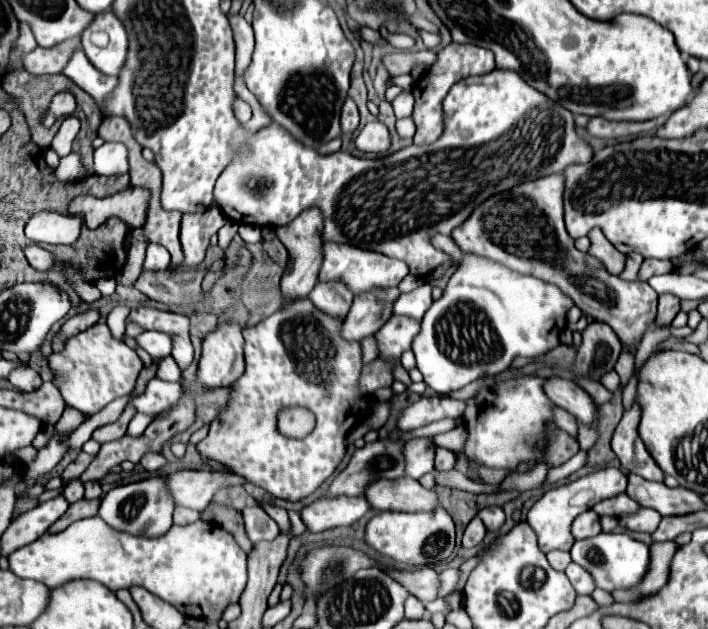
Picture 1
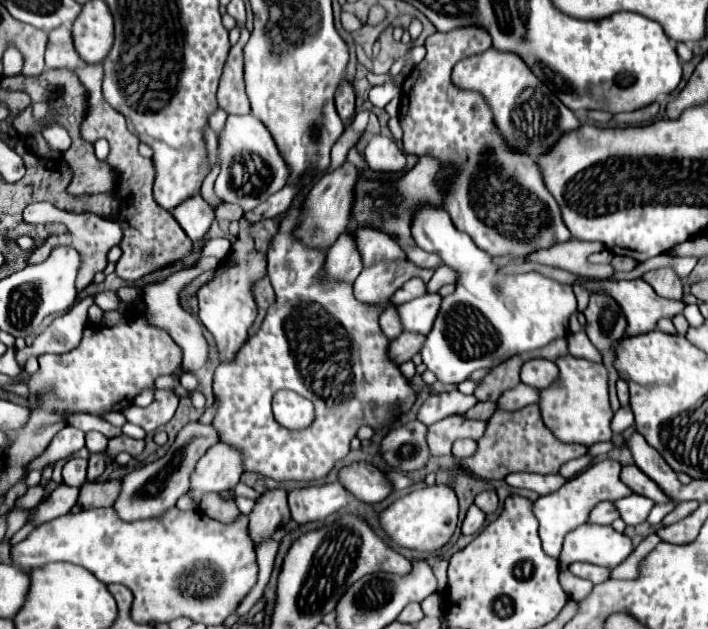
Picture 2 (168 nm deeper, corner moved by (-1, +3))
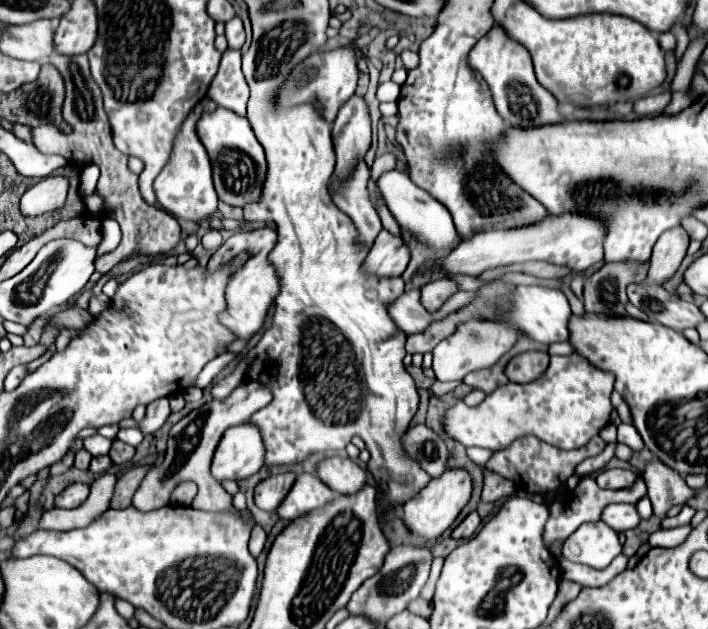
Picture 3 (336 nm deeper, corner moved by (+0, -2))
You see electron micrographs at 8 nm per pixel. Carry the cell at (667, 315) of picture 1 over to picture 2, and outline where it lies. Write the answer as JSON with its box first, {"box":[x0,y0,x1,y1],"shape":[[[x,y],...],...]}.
{"box":[643,268,683,300],"shape":[[[657,268],[651,270],[643,276],[645,282],[649,282],[653,286],[653,290],[663,296],[663,298],[673,298],[673,300],[681,300],[683,292],[681,292],[681,278],[675,274],[673,268]]]}

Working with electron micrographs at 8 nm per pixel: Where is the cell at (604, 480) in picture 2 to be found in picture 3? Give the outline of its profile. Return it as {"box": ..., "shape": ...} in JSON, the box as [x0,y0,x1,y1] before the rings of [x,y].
{"box":[544,477,646,549],"shape":[[[582,477],[576,489],[566,489],[562,493],[558,493],[550,503],[548,503],[548,511],[550,517],[546,521],[544,527],[544,545],[548,549],[552,549],[554,545],[560,545],[560,541],[566,541],[582,523],[588,521],[598,521],[600,513],[606,505],[610,503],[636,503],[646,495],[646,485],[642,481],[642,477],[638,479],[638,485],[632,485],[632,489],[620,489],[620,491],[612,491],[612,489],[600,489],[596,485],[594,477]]]}

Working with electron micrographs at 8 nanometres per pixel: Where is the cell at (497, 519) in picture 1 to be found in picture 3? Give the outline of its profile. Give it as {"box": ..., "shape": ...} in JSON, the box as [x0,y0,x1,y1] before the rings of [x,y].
{"box":[482,471,516,503],"shape":[[[484,471],[484,491],[482,491],[482,503],[496,503],[498,499],[504,499],[512,495],[516,485],[496,473]]]}

